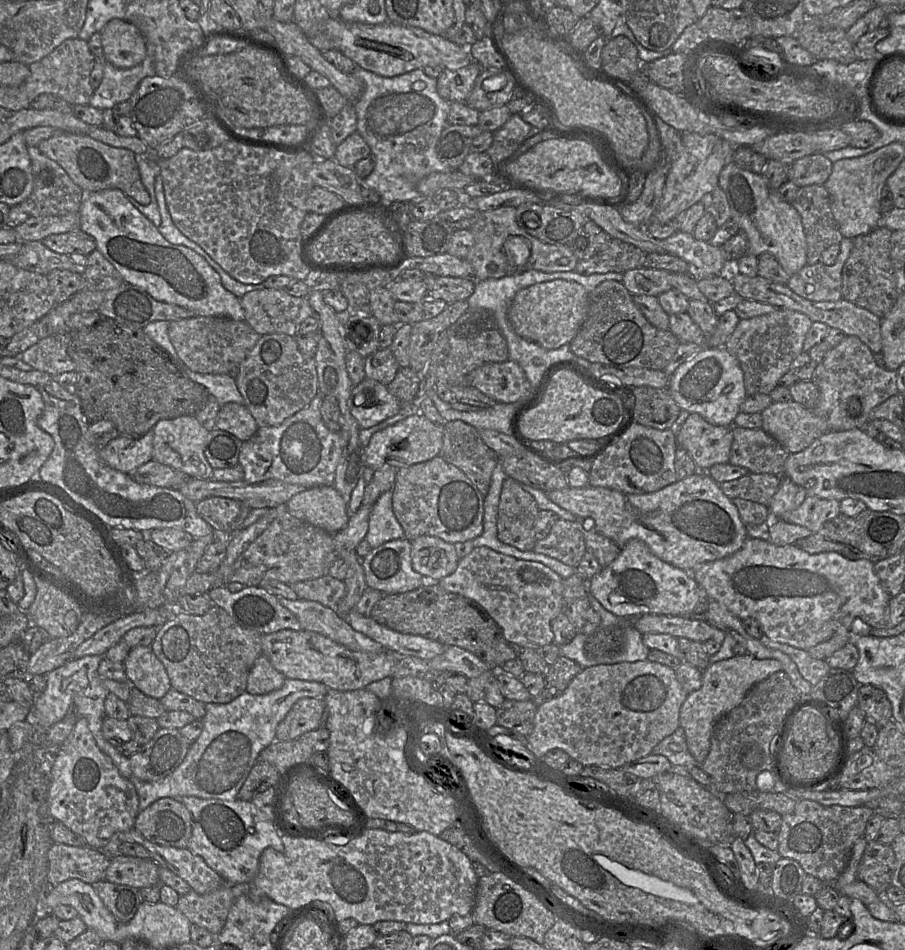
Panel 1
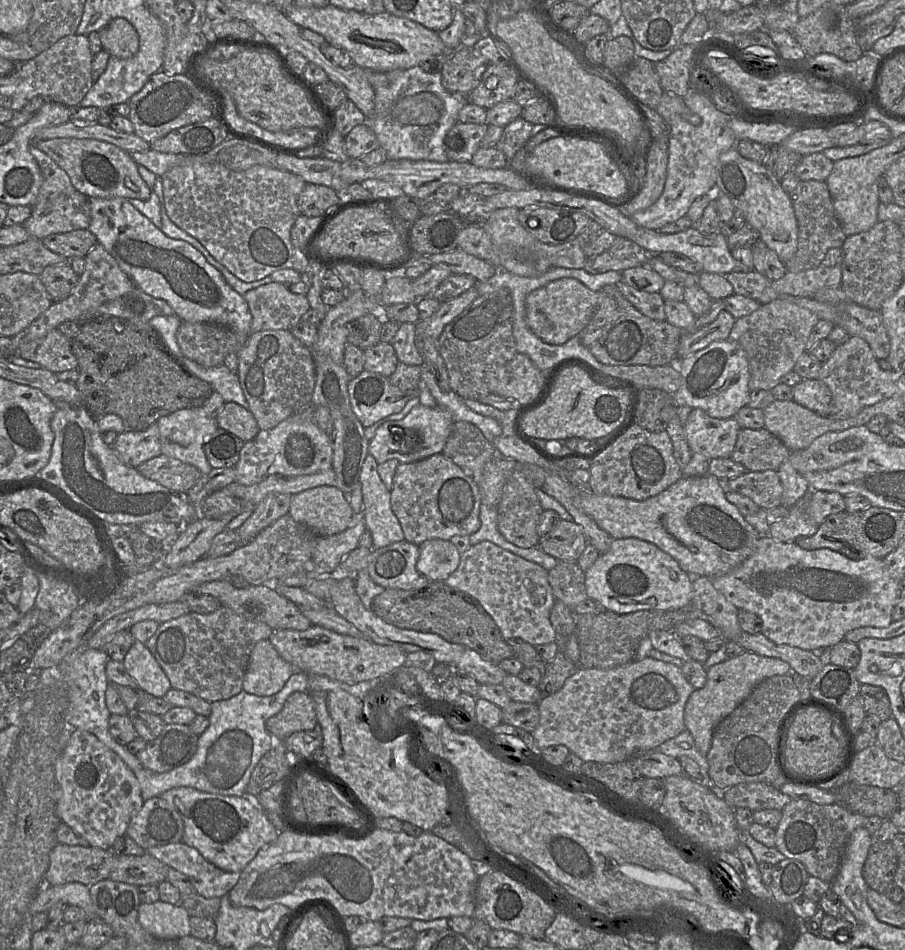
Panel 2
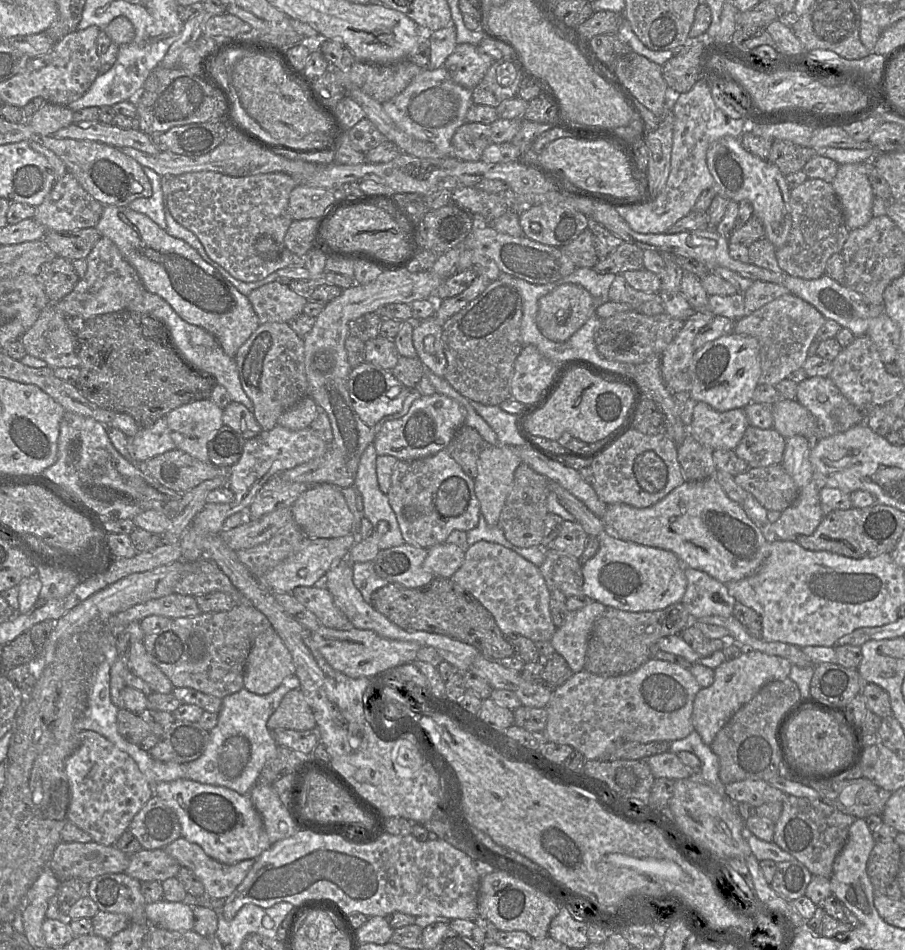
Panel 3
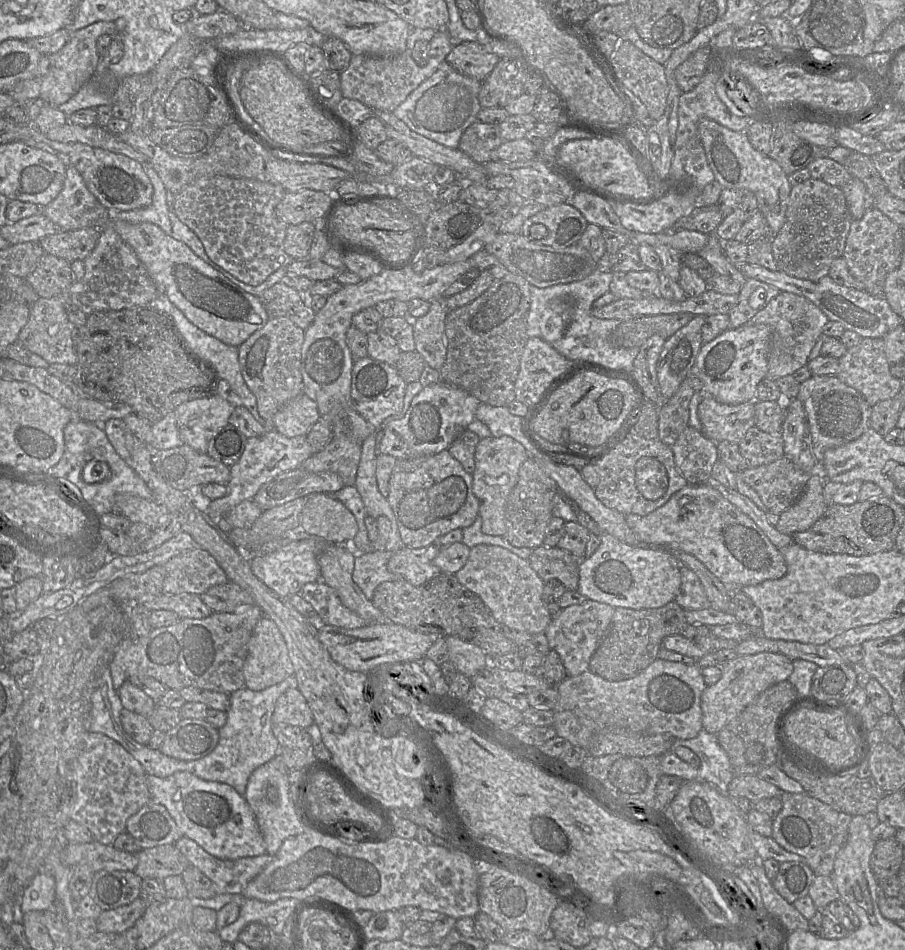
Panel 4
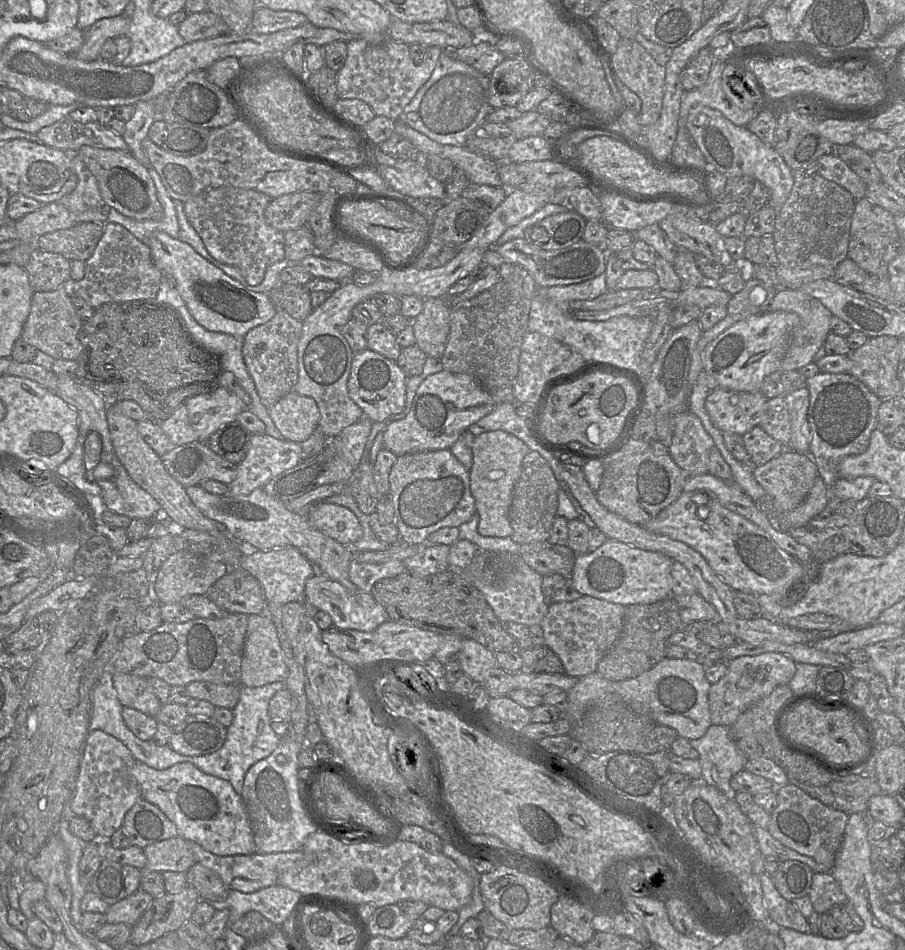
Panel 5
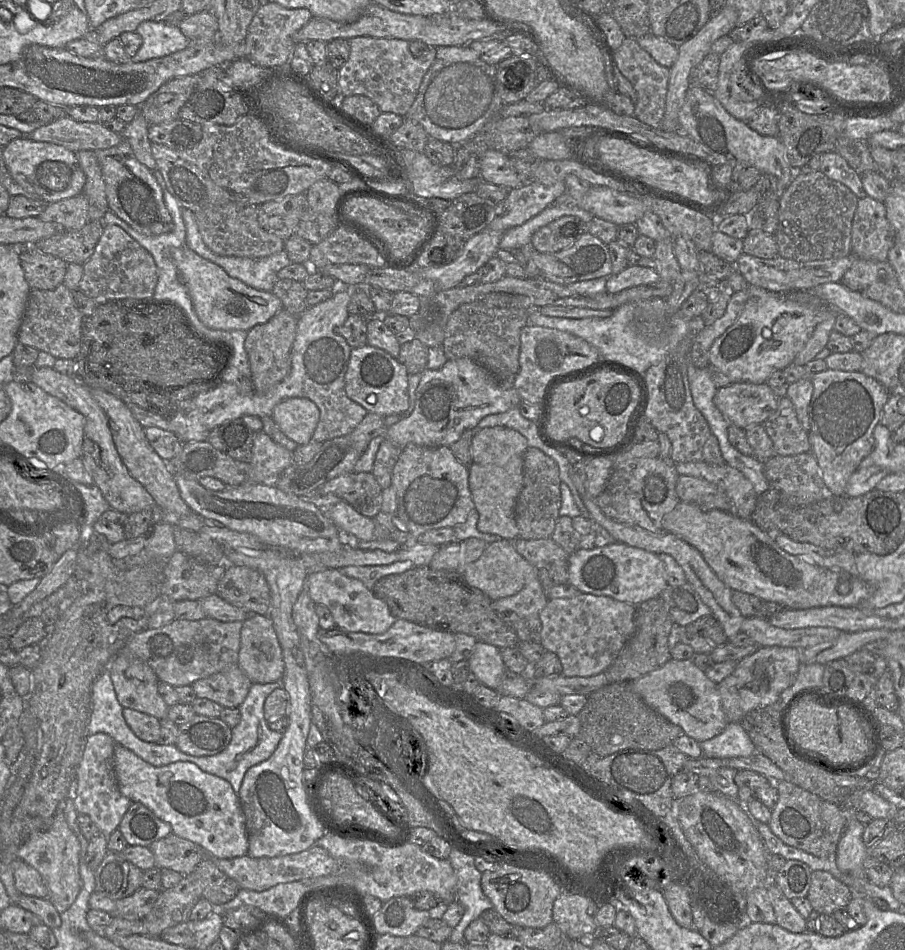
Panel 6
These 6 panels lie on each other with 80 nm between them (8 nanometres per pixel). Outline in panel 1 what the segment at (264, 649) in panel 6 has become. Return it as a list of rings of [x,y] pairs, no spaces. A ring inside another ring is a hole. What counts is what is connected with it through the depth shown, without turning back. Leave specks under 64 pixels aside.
[[[260,654],[248,674],[246,692],[252,695],[268,694],[280,689],[285,679],[285,676],[271,665],[268,658]]]

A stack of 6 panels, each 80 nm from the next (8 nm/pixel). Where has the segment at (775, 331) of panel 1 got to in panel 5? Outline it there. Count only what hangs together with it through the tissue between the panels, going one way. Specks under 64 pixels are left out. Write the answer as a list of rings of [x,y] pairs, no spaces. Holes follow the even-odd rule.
[[[777,289],[776,295],[768,307],[768,311],[793,312],[800,318],[799,324],[792,332],[791,342],[783,358],[780,371],[799,370],[811,363],[830,333],[832,313],[820,300],[799,289]]]

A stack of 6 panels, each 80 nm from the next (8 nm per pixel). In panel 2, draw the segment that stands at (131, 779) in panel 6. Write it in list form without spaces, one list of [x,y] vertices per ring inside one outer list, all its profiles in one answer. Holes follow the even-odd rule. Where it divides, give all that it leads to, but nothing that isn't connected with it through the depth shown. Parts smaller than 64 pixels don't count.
[[[179,787],[165,791],[160,798],[173,805],[180,814],[184,823],[182,841],[198,850],[207,861],[222,870],[241,872],[262,847],[278,838],[279,832],[256,803],[256,797],[246,797],[246,794],[245,796],[224,796],[201,792],[190,787]]]

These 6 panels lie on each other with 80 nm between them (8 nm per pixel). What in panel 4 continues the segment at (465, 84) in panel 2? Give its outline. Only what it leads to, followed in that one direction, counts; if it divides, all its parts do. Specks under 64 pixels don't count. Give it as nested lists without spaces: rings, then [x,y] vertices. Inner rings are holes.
[[[477,42],[454,45],[446,57],[446,61],[458,72],[479,81],[485,80],[500,60],[498,55]]]

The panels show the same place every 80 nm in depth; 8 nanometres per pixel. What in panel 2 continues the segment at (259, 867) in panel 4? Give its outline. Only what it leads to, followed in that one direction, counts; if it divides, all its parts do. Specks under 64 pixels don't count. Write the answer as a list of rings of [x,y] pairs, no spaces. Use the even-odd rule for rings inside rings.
[[[183,841],[150,847],[146,852],[186,875],[196,893],[205,898],[221,898],[228,894],[240,878],[241,872],[228,872],[216,867]]]

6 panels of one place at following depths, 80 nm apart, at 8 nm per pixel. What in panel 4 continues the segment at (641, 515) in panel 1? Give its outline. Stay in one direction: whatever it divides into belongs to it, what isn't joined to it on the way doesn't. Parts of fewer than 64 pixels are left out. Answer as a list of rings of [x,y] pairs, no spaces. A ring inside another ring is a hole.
[[[708,482],[687,484],[650,514],[629,514],[625,518],[642,544],[693,555],[733,590],[779,579],[787,572],[786,562],[780,550],[746,514]]]

